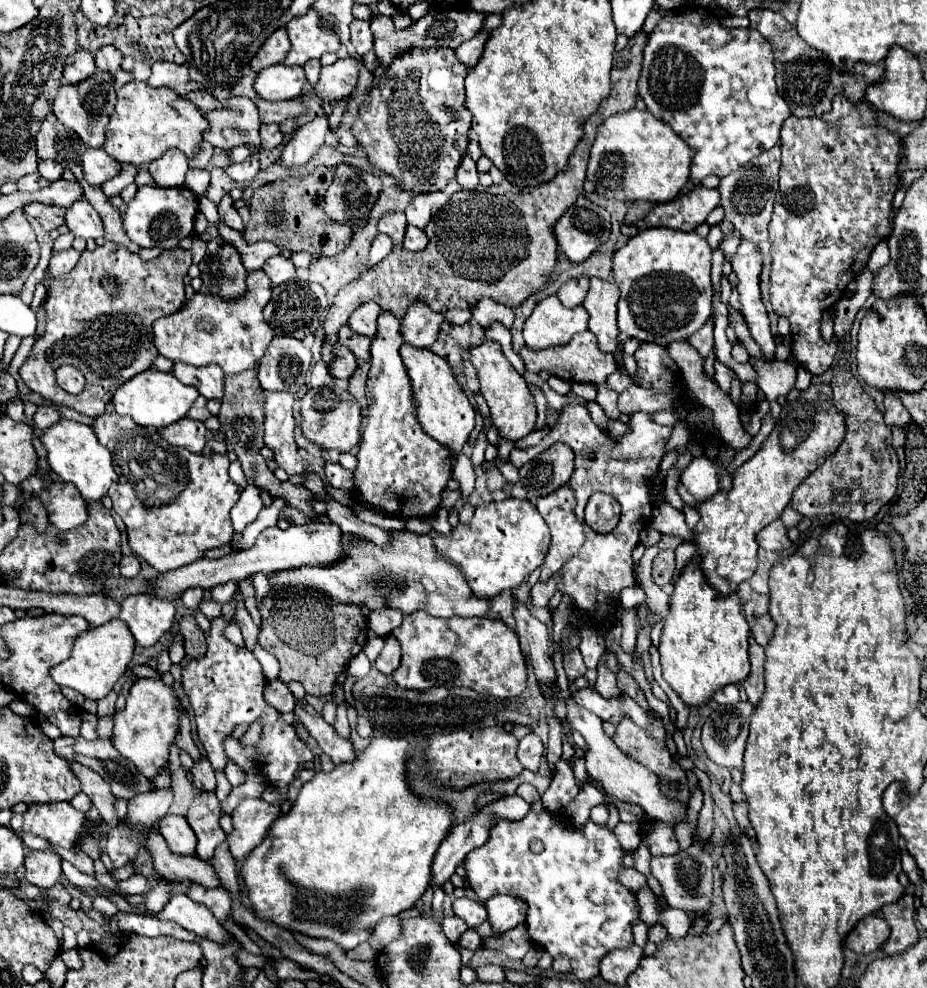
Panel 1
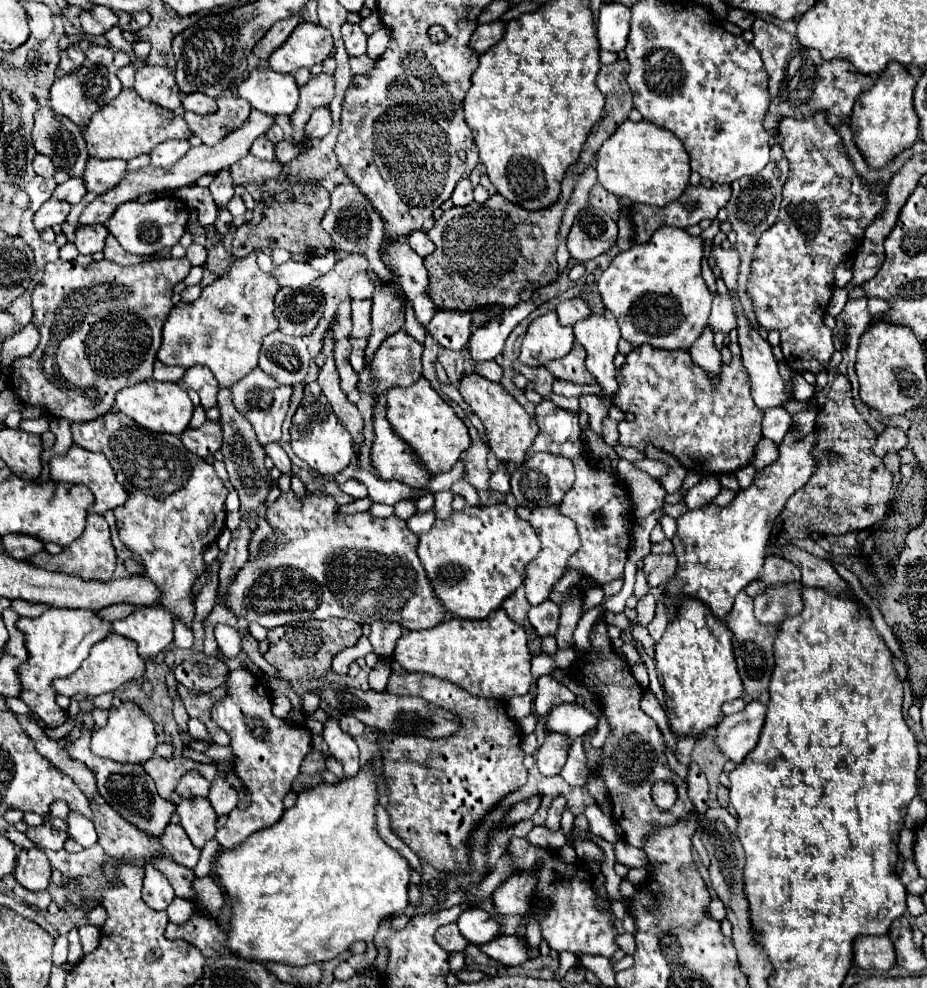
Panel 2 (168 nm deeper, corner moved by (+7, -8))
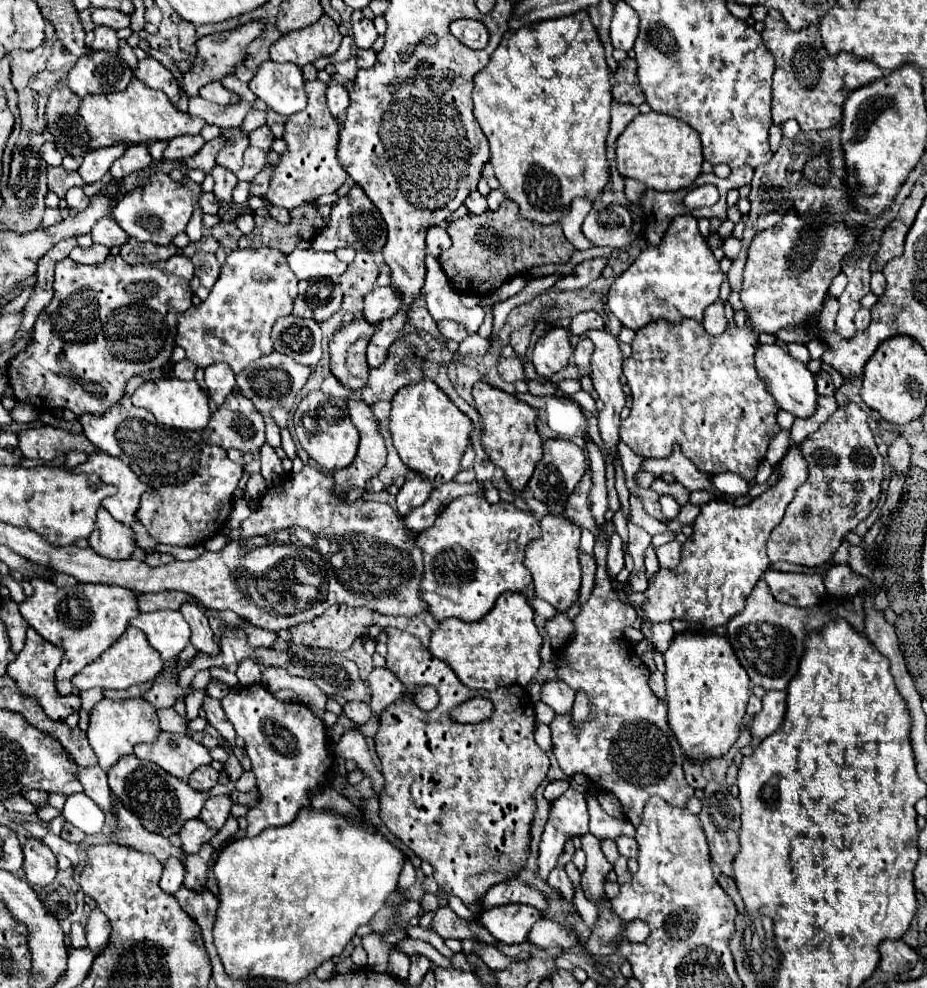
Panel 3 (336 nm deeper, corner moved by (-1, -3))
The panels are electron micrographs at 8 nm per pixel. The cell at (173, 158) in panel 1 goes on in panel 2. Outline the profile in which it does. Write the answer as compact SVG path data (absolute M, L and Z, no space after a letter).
M168 140L164 144L158 144L150 152L150 162L152 162L152 166L168 168L168 166L176 164L188 152L188 148L190 148L188 140Z

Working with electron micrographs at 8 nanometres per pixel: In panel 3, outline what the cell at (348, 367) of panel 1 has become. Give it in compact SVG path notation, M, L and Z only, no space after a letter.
M366 319L342 325L330 341L330 371L348 389L360 389L368 381L366 347L374 325Z

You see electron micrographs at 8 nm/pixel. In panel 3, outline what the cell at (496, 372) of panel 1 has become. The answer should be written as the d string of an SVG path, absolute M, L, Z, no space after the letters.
M484 381L476 383L472 389L474 405L482 417L482 447L488 453L490 461L504 471L506 483L514 491L524 491L528 479L532 477L534 467L542 459L542 439L536 429L538 409L522 403L514 395L508 395L496 387L486 385Z

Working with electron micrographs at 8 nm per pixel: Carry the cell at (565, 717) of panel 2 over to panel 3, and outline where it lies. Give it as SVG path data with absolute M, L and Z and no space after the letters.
M552 679L552 681L544 683L542 689L540 689L540 697L558 715L570 711L572 709L572 703L574 703L574 691L570 689L570 685L566 685L560 679Z

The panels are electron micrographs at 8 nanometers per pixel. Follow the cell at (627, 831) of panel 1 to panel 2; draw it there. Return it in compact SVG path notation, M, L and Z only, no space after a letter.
M596 804L588 806L586 808L586 818L590 822L590 832L592 834L596 834L596 836L600 836L600 838L604 838L604 840L608 840L612 844L616 844L616 840L622 838L620 826L610 816L606 816L600 810L600 806L596 806Z

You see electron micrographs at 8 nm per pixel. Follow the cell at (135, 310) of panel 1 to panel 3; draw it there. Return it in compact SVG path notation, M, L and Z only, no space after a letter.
M108 255L104 263L98 265L80 265L74 263L72 259L64 259L56 265L56 279L54 279L54 299L52 303L38 315L34 331L32 331L32 341L28 343L26 349L22 349L12 363L8 365L8 381L10 387L14 389L14 395L18 401L30 401L36 409L70 409L74 411L78 417L84 413L106 413L110 407L114 407L120 397L124 395L124 387L126 381L134 375L140 375L144 379L150 381L158 381L170 375L172 365L170 365L170 355L174 349L174 337L176 337L176 325L178 325L178 317L188 311L192 307L192 289L190 289L190 281L194 277L194 265L190 261L190 257L186 255L174 255L166 261L158 261L158 263L140 263L140 265L130 265L126 263L120 255Z

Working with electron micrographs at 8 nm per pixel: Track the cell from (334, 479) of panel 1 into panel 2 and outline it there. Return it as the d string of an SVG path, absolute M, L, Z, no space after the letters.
M350 478L350 480L342 482L342 484L338 484L338 488L340 488L344 494L352 496L352 498L364 498L364 496L368 496L366 486L364 486L364 484L360 484L360 482L356 482L354 478Z

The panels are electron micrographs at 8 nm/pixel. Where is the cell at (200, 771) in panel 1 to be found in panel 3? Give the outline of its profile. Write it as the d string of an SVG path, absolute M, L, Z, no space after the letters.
M210 765L198 767L190 777L188 777L188 785L196 791L210 791L214 785L218 783L218 771L214 771Z

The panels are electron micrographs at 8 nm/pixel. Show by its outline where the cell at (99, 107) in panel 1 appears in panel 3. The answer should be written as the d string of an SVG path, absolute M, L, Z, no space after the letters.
M96 51L84 55L68 73L68 85L78 97L88 93L124 91L132 79L132 69L116 53Z

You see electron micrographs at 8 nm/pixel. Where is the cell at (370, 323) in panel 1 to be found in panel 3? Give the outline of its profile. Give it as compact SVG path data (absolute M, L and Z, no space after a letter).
M378 287L372 293L368 293L364 299L364 317L372 325L376 321L390 319L400 309L402 309L400 295L396 295L396 291L392 291L392 287Z

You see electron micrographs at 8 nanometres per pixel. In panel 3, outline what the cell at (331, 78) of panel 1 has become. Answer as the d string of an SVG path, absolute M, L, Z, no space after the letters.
M320 79L306 81L306 95L308 105L304 111L290 115L284 125L284 141L286 151L280 155L280 163L274 165L274 173L270 177L270 189L266 193L266 201L272 205L286 207L288 211L304 205L314 203L320 195L336 193L340 185L344 185L348 173L336 159L336 145L338 145L338 129L340 121L330 115L326 105L326 83Z

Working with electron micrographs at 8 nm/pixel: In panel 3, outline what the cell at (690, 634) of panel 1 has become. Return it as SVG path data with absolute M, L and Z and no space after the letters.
M680 633L664 653L668 723L690 761L726 755L740 737L750 679L726 637L716 633Z

